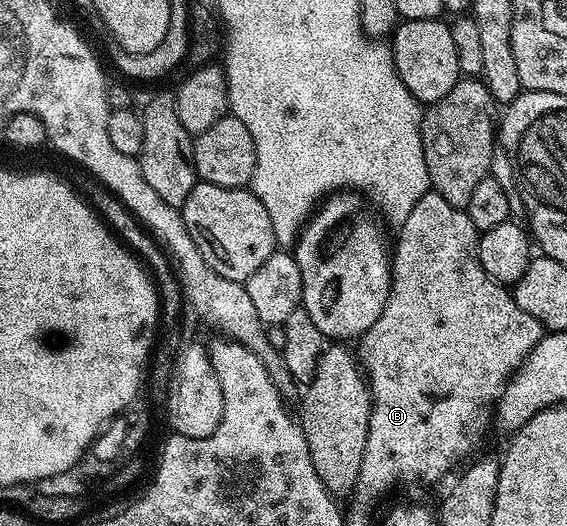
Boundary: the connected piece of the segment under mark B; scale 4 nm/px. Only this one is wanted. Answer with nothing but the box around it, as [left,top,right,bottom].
[357,190,545,499]

